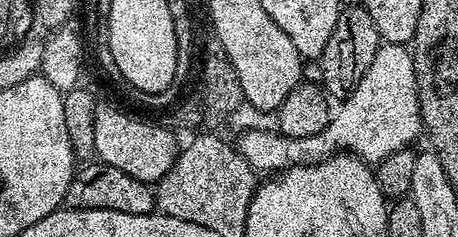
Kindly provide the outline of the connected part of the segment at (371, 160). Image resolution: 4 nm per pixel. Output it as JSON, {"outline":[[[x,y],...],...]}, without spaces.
{"outline":[[[381,43],[366,73],[341,104],[338,112],[331,115],[328,124],[316,135],[290,138],[279,130],[245,128],[234,140],[234,147],[260,174],[275,174],[298,164],[316,163],[337,152],[358,156],[368,164],[380,163],[390,154],[409,147],[423,131],[411,51],[405,45]]]}

